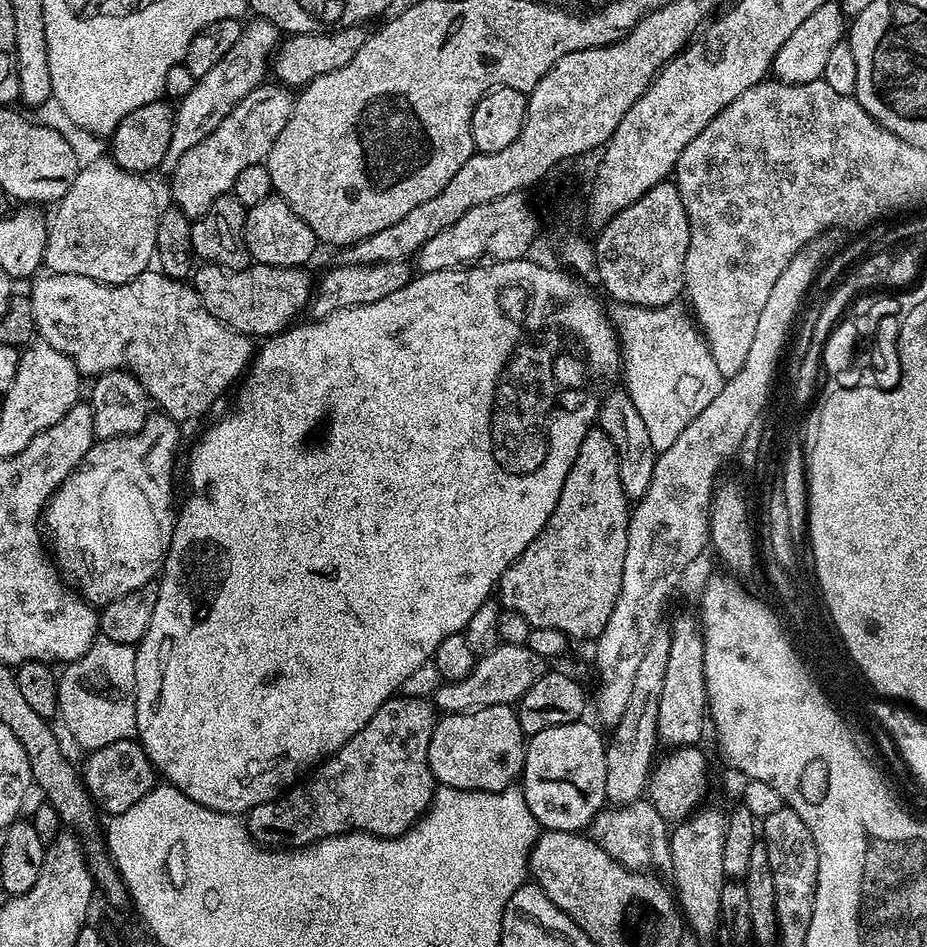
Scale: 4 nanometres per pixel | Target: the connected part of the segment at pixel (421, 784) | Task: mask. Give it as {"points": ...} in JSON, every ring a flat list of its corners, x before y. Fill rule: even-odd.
{"points":[[403,694,393,696,374,714,374,718,370,718,370,722,366,722,366,726,362,726,362,730,358,730,358,734,351,736,335,754,327,757,307,779,276,799,251,808,246,813,248,833,261,846,291,850,307,848,317,840,340,836,343,832,368,832,381,838,407,832,428,811,434,795,428,747,437,719,438,712,431,699]]}

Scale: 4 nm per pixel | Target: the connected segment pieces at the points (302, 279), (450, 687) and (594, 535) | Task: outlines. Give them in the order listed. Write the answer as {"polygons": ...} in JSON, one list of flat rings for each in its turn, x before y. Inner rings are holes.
{"polygons":[[[255,262,249,263,247,268,235,270,209,263,200,267,195,269,190,283,202,306,206,306,218,322,249,338,271,338,277,332,283,332,303,308,305,311,309,307,314,295,314,280,304,273,303,267,279,268]],[[501,643,492,653,479,657,466,678,441,683,434,695,434,704,444,714,473,712,479,708,499,704,515,705,545,671,544,657,534,654,531,647,523,644]],[[594,426,586,434,582,446,578,450,578,458,574,458,574,466,570,474,566,474,566,482,562,486,562,494,554,506,552,513,548,515,546,526,536,535,536,540,526,546,526,550,515,560,512,565,500,575,498,585,498,600,509,612,522,614,526,622,534,630,547,630,549,632,562,632,569,638,575,636,589,636,595,638,602,634,606,622,610,622,610,614,618,602,618,594,622,586,622,564,626,562,626,538,628,537,628,517,630,515,630,501,628,495,622,490,622,478,618,478,618,458,614,450,614,442,604,433,599,426]]]}

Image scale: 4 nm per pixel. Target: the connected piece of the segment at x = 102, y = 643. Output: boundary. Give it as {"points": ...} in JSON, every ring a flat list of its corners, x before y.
{"points":[[97,639,82,654,82,658,63,665,64,673,58,676,59,719,64,719,64,728,72,740,83,750,95,750,114,742,136,740,136,650,133,645]]}

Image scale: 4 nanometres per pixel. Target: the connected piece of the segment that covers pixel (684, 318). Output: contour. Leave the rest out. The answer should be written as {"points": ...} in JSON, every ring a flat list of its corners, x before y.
{"points":[[613,303,611,307,610,319,622,349,623,387,650,434,654,450,665,452,674,446,678,434,718,398,726,377,718,370,714,352,704,345,689,313,680,306,639,308]]}

